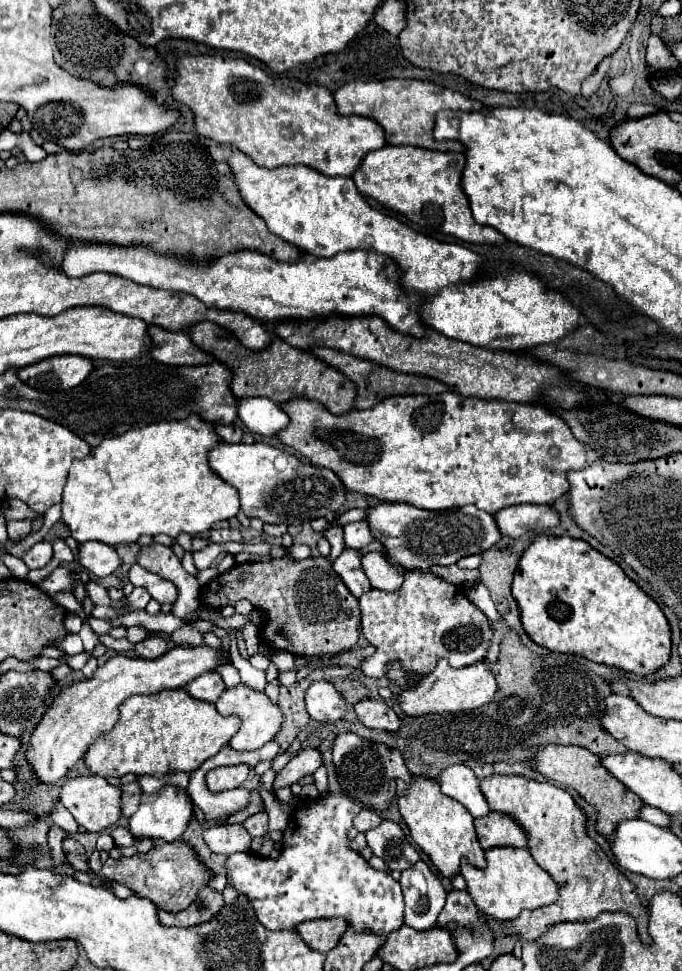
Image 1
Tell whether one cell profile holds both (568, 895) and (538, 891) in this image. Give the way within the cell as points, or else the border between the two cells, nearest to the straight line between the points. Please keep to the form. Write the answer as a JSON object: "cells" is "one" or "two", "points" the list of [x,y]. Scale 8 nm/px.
{"cells":"two","points":[[511,920],[524,911],[533,911],[546,905],[554,904],[559,899],[555,881],[549,876],[548,872],[545,872],[533,860],[529,853]]}

